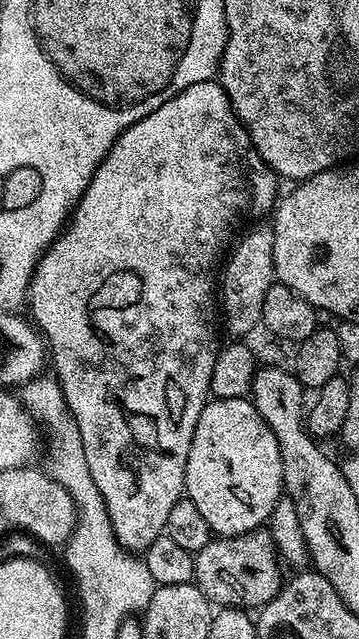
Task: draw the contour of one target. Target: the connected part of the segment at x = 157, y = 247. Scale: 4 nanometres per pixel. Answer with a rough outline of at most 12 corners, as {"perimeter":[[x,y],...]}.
{"perimeter":[[220,81],[117,137],[27,306],[125,550],[185,493],[213,269],[278,175]]}

